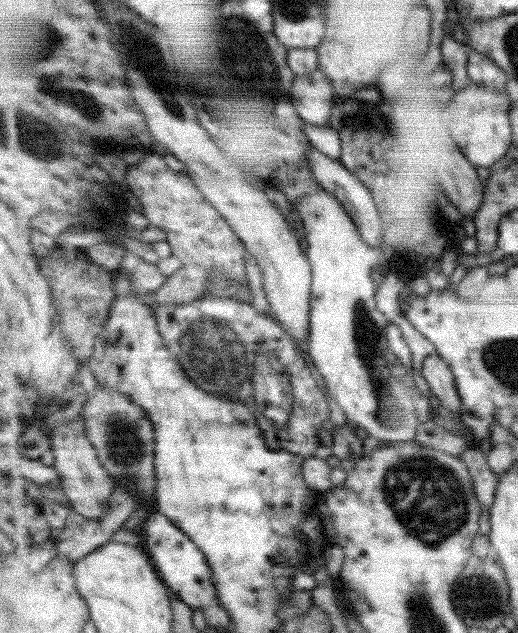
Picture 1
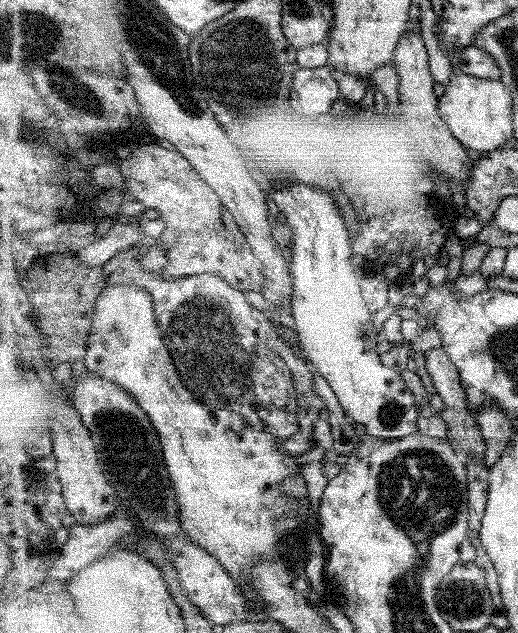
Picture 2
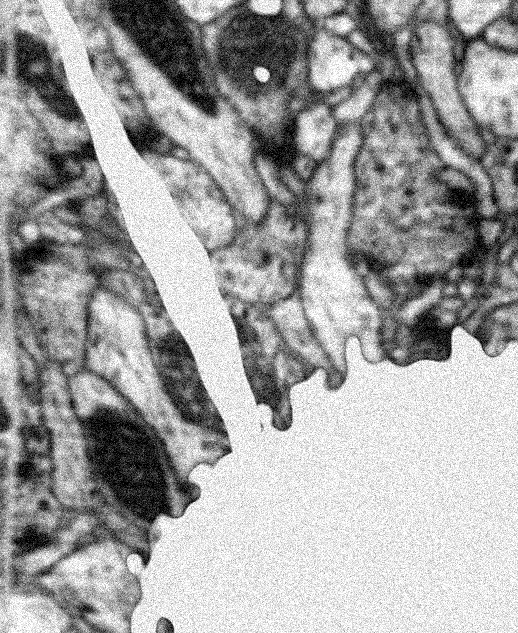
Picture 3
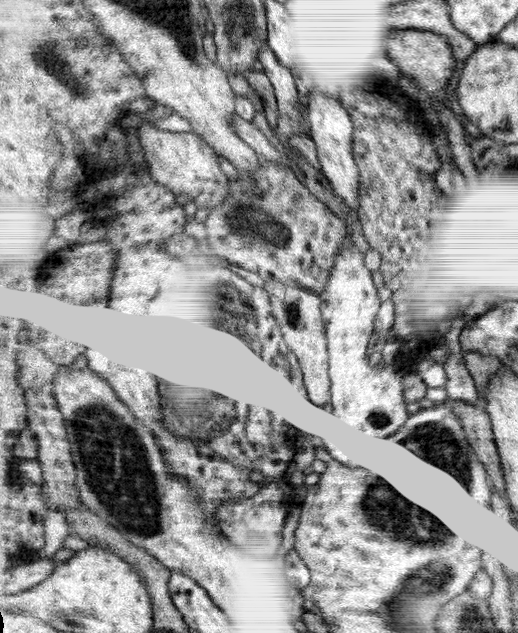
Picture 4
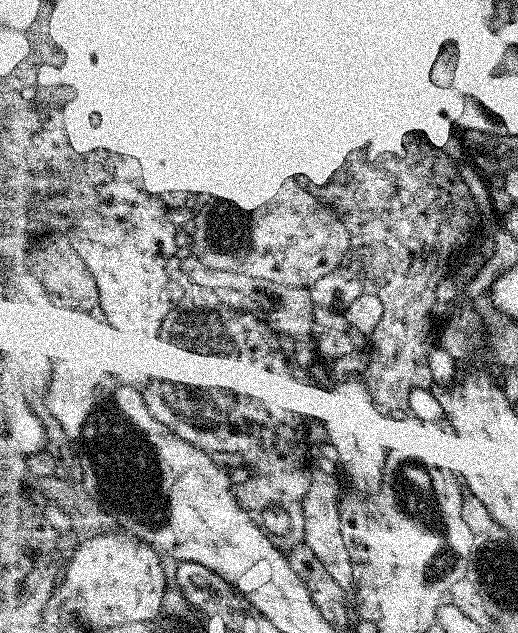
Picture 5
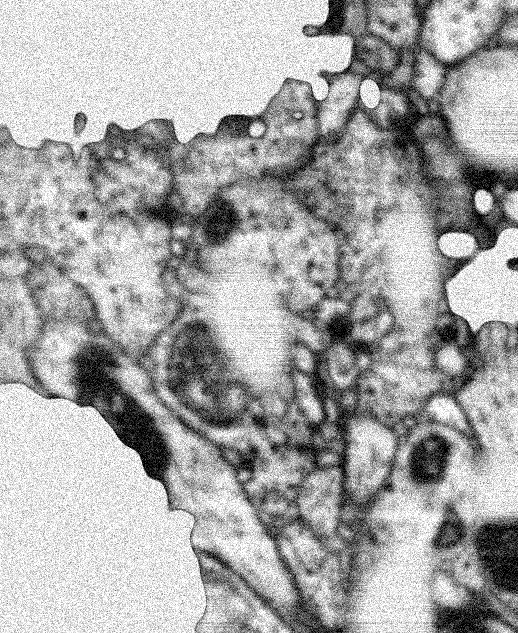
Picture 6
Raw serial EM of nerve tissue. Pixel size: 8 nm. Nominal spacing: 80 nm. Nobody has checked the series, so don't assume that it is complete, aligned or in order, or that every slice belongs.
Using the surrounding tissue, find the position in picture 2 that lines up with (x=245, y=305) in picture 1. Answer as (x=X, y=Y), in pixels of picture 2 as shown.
(x=236, y=292)

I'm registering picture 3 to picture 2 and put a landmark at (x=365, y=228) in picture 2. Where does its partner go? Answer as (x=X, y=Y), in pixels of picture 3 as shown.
(x=374, y=218)

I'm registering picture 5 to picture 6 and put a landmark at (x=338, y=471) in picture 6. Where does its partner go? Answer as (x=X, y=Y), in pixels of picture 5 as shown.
(x=335, y=481)

